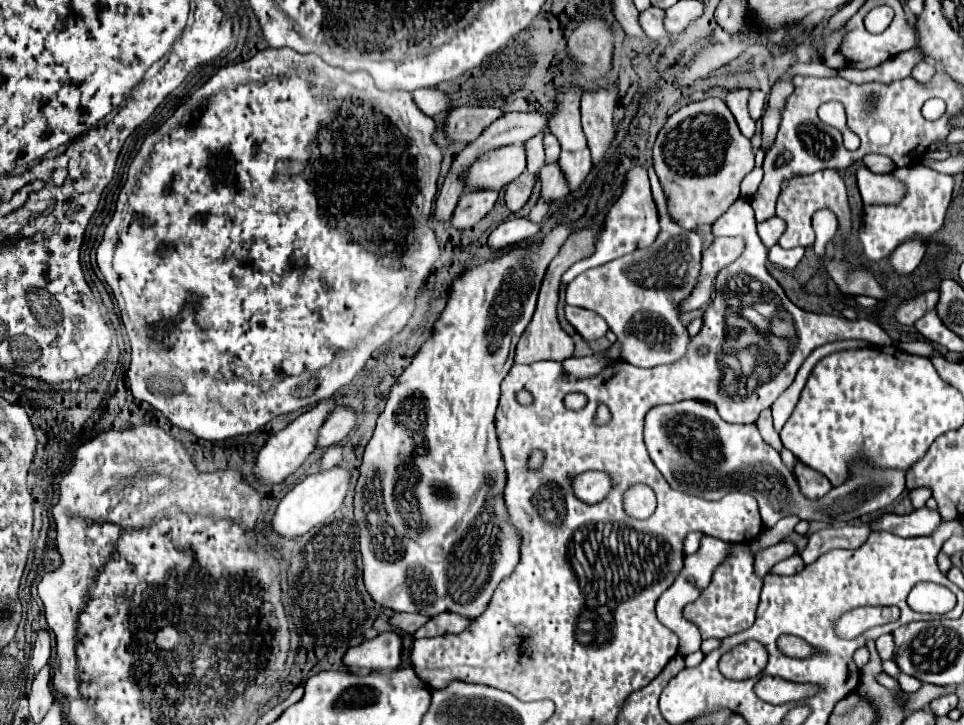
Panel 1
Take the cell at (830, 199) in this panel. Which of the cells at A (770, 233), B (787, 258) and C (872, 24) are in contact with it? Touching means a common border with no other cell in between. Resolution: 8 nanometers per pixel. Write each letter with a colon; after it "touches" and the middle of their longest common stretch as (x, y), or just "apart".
A: touches (784, 227)
B: touches (798, 246)
C: apart

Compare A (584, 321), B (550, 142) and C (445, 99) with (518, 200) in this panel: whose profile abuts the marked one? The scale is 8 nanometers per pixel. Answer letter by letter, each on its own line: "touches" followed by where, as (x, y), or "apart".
A: apart
B: apart
C: apart

